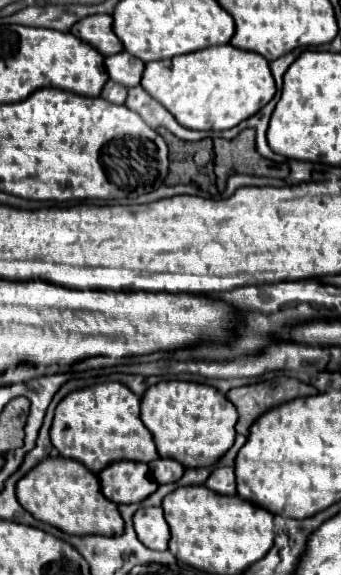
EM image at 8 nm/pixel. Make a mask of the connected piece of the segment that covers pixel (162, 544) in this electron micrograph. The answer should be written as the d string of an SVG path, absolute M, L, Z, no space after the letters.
M143 507L133 515L137 537L143 545L155 551L165 551L169 541L169 525L161 507Z

